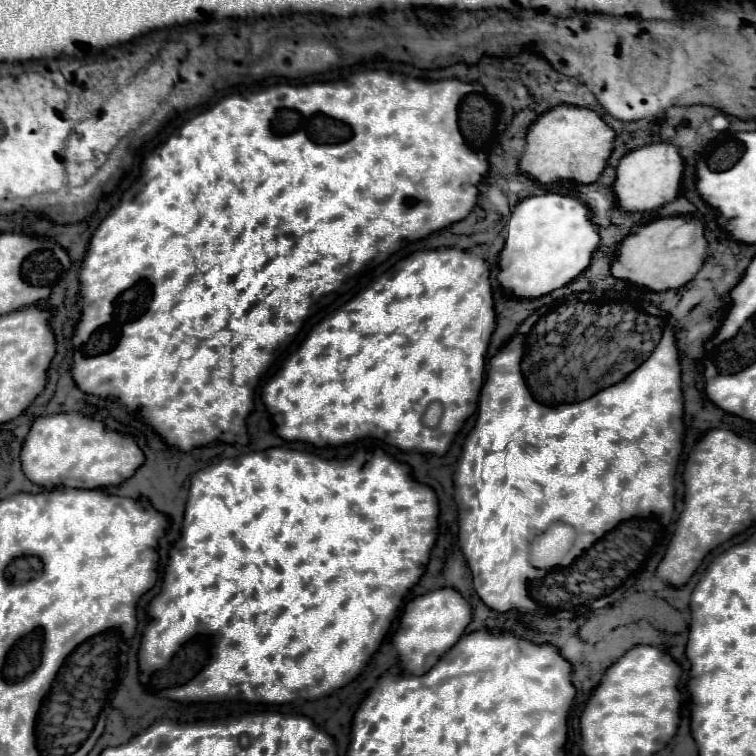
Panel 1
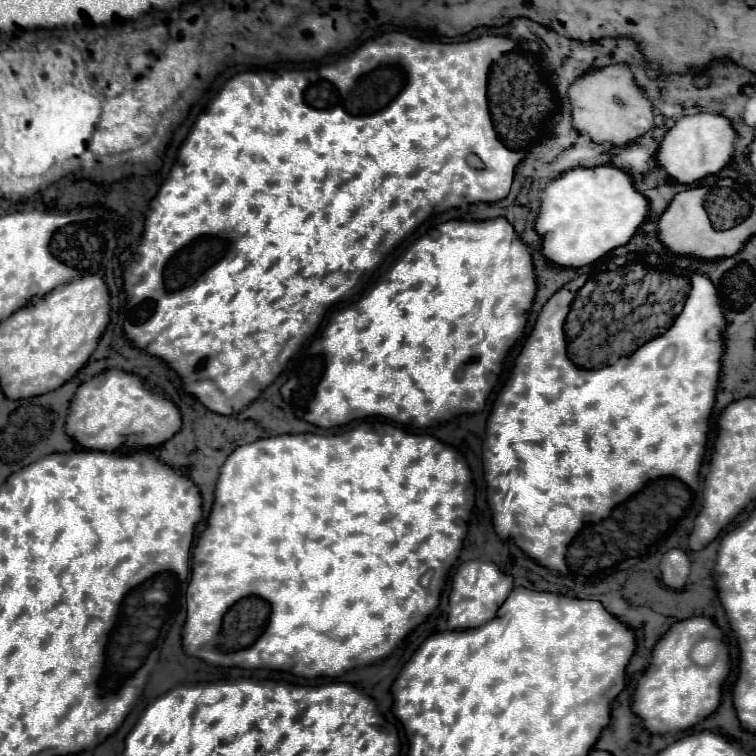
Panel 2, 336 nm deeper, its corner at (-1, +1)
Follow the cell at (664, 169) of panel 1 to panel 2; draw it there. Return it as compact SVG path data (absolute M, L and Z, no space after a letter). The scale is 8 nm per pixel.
M698 113L698 115L682 117L664 135L662 145L658 147L658 153L656 153L656 161L658 161L658 167L676 183L692 185L708 175L718 173L730 161L734 141L736 141L736 131L732 129L730 121L722 115Z

